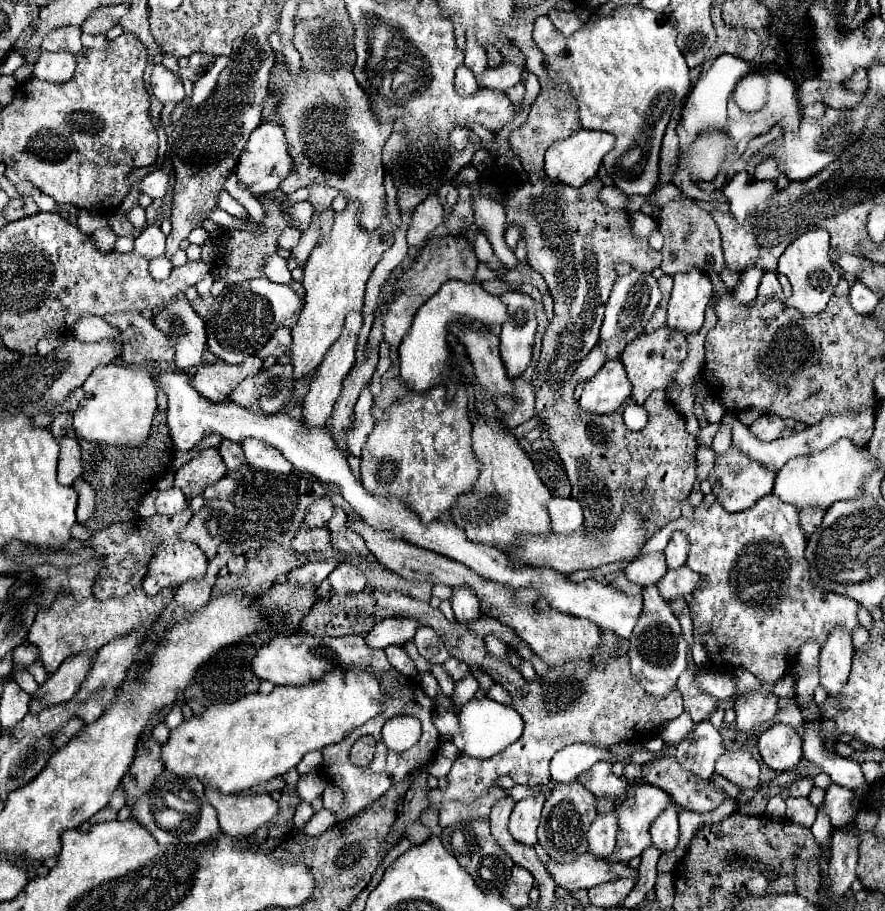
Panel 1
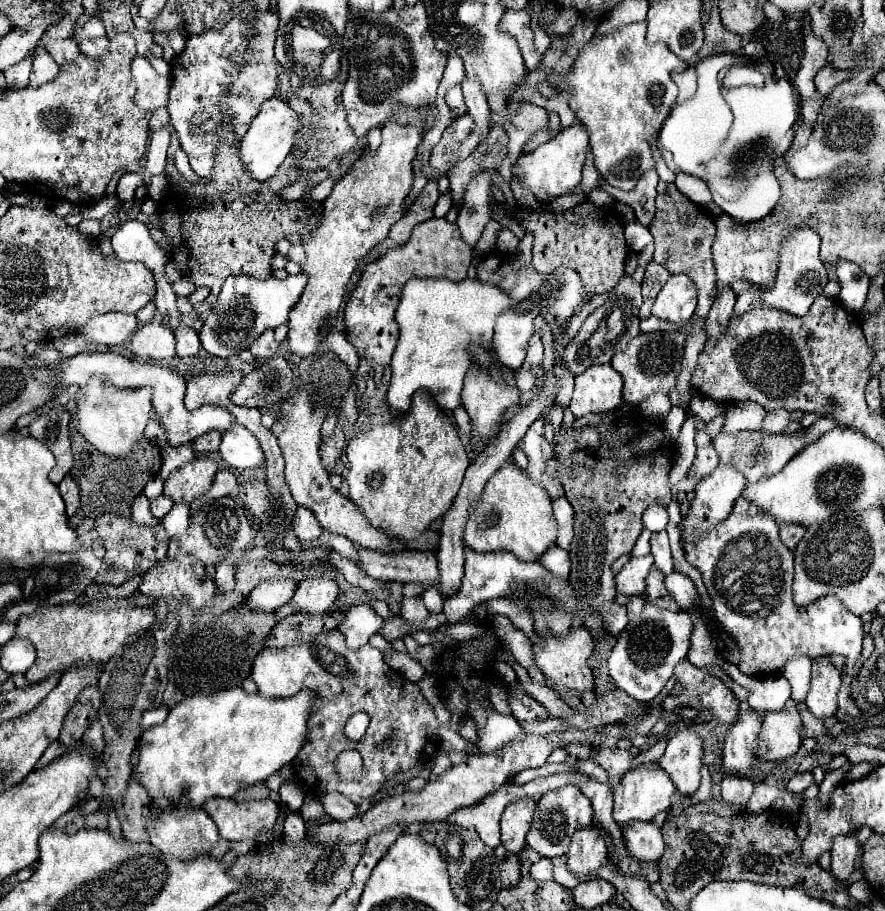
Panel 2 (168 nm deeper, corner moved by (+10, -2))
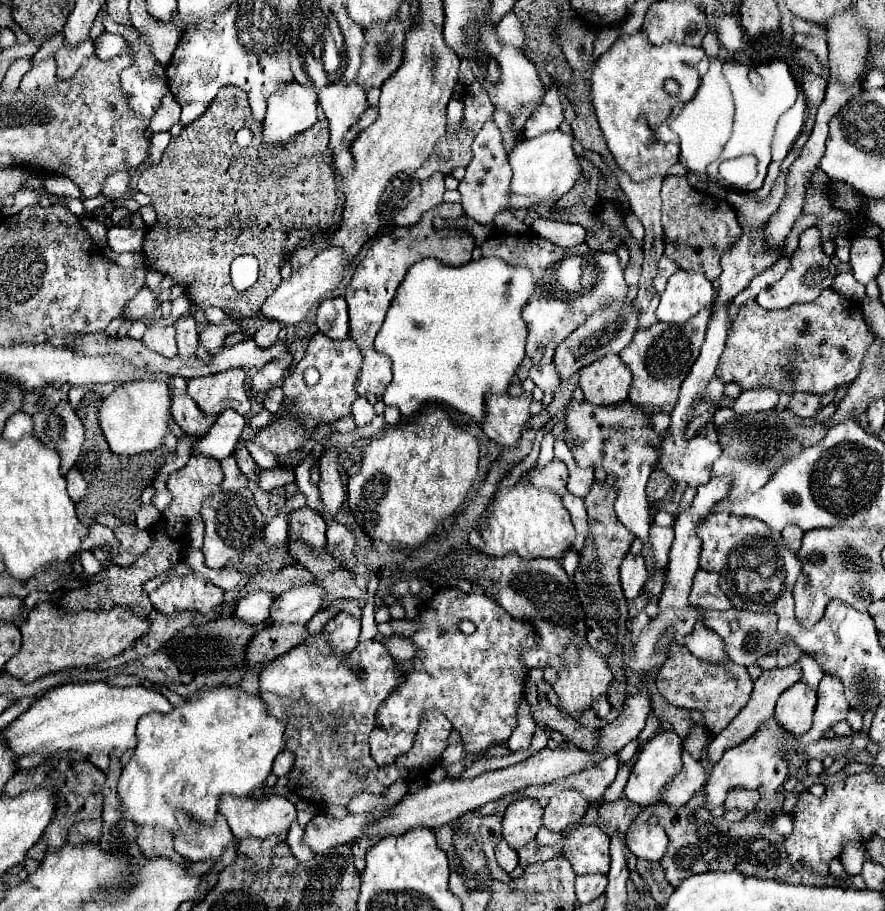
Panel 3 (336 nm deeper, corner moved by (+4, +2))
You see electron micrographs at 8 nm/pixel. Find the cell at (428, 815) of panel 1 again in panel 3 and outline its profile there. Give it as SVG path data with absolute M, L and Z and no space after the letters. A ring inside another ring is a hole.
M442 826L436 830L436 838L438 838L438 846L442 850L448 850L448 846L452 844L452 828L450 826Z

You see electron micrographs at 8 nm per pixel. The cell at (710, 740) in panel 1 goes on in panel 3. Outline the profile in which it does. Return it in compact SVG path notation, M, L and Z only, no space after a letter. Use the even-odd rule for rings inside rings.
M682 752L682 760L684 760L684 768L678 776L674 776L674 780L670 780L670 784L666 784L666 788L662 790L660 800L680 808L684 806L706 782L706 772L702 768L702 764L698 760L694 760L688 752Z

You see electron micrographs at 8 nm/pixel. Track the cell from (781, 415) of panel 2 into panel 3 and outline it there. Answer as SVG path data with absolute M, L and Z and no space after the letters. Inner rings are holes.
M798 392L798 394L794 394L792 402L788 404L788 410L796 416L810 418L810 416L816 416L820 412L820 402L822 402L822 396L818 396L818 394Z

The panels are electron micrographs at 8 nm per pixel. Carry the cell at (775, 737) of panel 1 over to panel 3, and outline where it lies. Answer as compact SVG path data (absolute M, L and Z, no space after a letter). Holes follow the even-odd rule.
M800 680L778 698L774 718L788 732L804 734L812 726L814 708L816 708L816 690Z

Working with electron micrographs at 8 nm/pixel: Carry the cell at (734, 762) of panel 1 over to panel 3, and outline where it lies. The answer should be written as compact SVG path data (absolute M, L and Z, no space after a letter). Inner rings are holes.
M736 788L736 790L730 790L728 792L728 798L724 802L724 808L726 810L732 810L732 808L738 808L738 810L754 810L754 806L758 804L760 800L760 794L754 792L754 790L744 790L744 788Z

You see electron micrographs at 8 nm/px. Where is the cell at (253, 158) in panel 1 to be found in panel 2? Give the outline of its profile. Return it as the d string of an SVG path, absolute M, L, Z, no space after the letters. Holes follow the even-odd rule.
M278 98L266 100L264 106L260 108L258 116L252 120L252 124L240 144L240 162L244 164L244 170L248 170L260 182L276 176L280 164L286 160L292 144L296 142L296 138L292 136L296 132L298 132L298 114L286 102L282 102Z

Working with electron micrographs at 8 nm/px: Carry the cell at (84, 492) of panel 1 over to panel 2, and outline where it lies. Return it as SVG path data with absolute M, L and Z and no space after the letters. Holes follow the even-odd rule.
M66 476L60 484L58 484L58 488L60 488L60 494L62 494L62 498L64 498L64 502L66 502L66 514L68 516L72 516L74 512L76 512L76 508L80 506L80 496L78 496L78 484L72 480L72 476Z

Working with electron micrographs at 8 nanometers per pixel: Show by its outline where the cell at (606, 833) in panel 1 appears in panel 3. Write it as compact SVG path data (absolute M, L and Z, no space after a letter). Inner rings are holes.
M580 826L568 836L564 856L570 860L576 874L608 874L608 844L610 838L598 826Z

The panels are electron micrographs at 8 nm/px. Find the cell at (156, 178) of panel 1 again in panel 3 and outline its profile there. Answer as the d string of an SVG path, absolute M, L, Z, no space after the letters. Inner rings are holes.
M116 172L116 174L110 174L106 178L106 184L102 186L102 194L106 198L118 198L122 196L130 186L130 174L128 172Z

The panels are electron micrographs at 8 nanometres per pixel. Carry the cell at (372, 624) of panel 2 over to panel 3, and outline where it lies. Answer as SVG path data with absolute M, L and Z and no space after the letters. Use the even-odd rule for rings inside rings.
M340 612L338 616L326 622L324 630L328 634L328 644L332 646L334 654L348 654L358 644L360 620L348 612Z

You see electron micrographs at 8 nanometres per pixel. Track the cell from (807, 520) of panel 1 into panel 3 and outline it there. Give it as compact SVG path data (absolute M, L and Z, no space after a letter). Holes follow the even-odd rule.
M786 526L782 530L782 538L784 538L784 544L790 548L790 552L798 552L800 550L800 540L802 540L802 530L798 526Z

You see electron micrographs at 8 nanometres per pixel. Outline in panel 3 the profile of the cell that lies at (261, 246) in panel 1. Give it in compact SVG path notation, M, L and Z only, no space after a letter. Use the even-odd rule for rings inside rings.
M226 86L226 88L220 88L218 90L218 96L216 100L212 100L210 108L204 112L204 116L200 116L198 120L194 120L194 124L188 124L182 128L180 136L172 138L166 152L162 154L160 162L156 166L148 166L140 178L138 178L138 190L148 194L152 200L150 204L156 208L156 214L158 214L158 220L152 228L146 230L146 236L144 236L144 244L142 244L142 252L150 264L152 270L158 270L170 278L174 278L178 282L178 286L184 288L184 294L194 302L194 306L198 308L206 308L206 306L218 306L222 308L228 316L238 316L238 318L250 318L254 316L256 312L256 302L260 300L260 304L264 304L264 300L278 288L280 284L280 268L282 264L294 254L294 250L310 240L312 236L324 232L324 230L330 230L334 226L334 230L340 226L342 222L342 210L340 210L340 196L338 196L338 186L336 186L336 170L334 170L334 160L332 160L332 152L328 148L328 120L320 120L316 122L314 126L310 126L306 132L300 132L300 136L294 136L294 140L290 140L290 144L286 144L286 148L278 148L278 144L274 144L274 148L270 148L270 144L262 144L262 122L254 120L252 118L252 112L250 112L250 106L248 106L248 98L246 98L246 92L242 92L240 88L234 88L234 86ZM242 254L252 254L258 258L258 264L260 264L260 274L258 274L258 280L256 284L246 290L246 292L236 292L234 286L232 286L232 280L230 280L230 262L236 258L236 256L242 256Z

